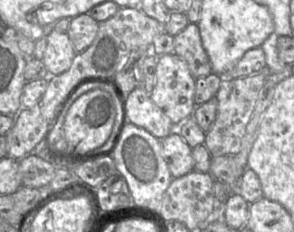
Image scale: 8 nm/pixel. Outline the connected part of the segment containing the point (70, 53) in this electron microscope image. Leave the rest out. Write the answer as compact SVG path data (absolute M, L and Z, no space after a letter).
M53 30L47 39L47 47L42 61L49 75L59 75L70 68L77 52L67 32Z

